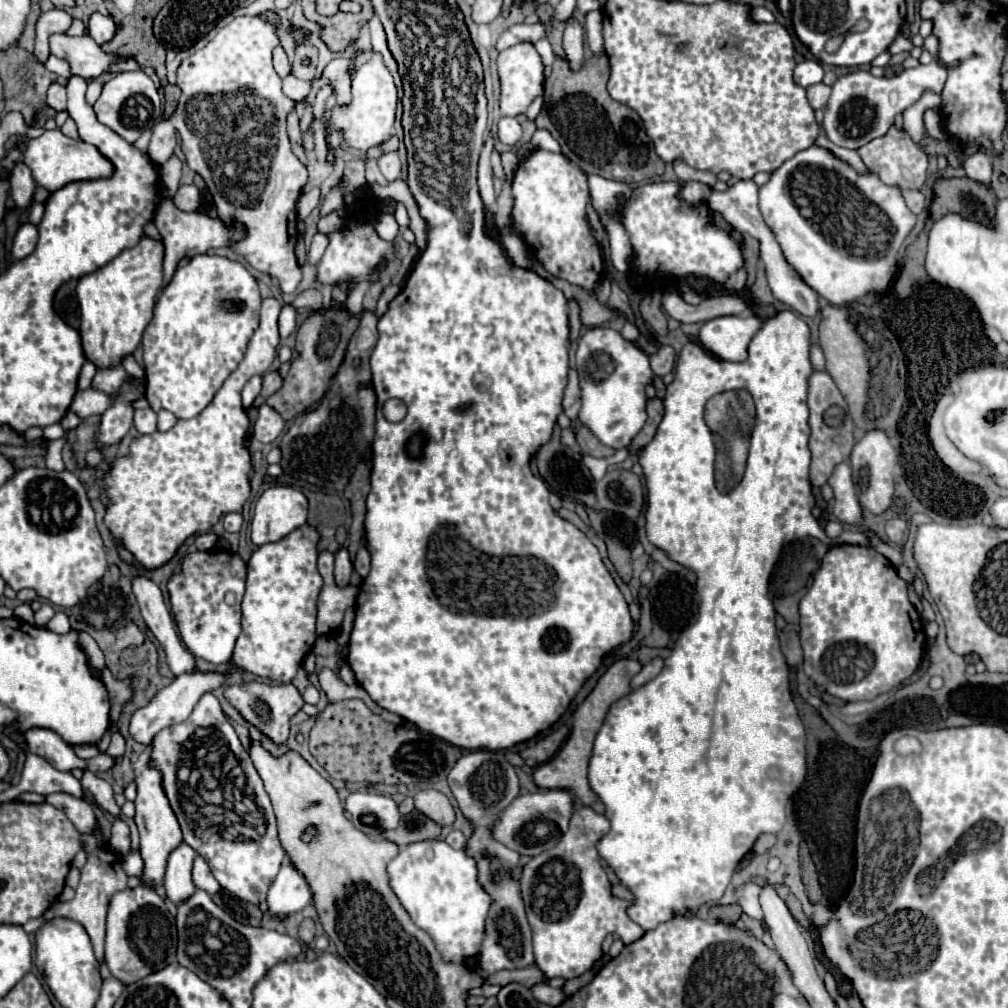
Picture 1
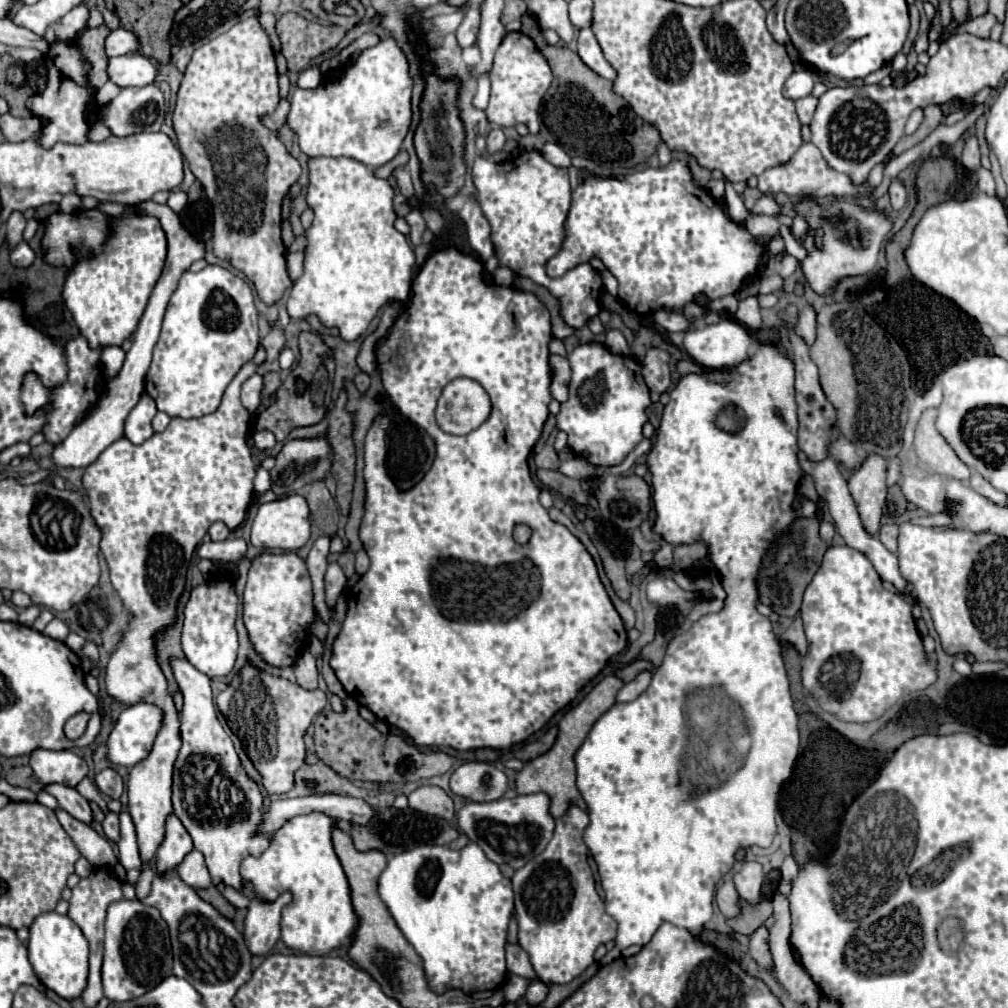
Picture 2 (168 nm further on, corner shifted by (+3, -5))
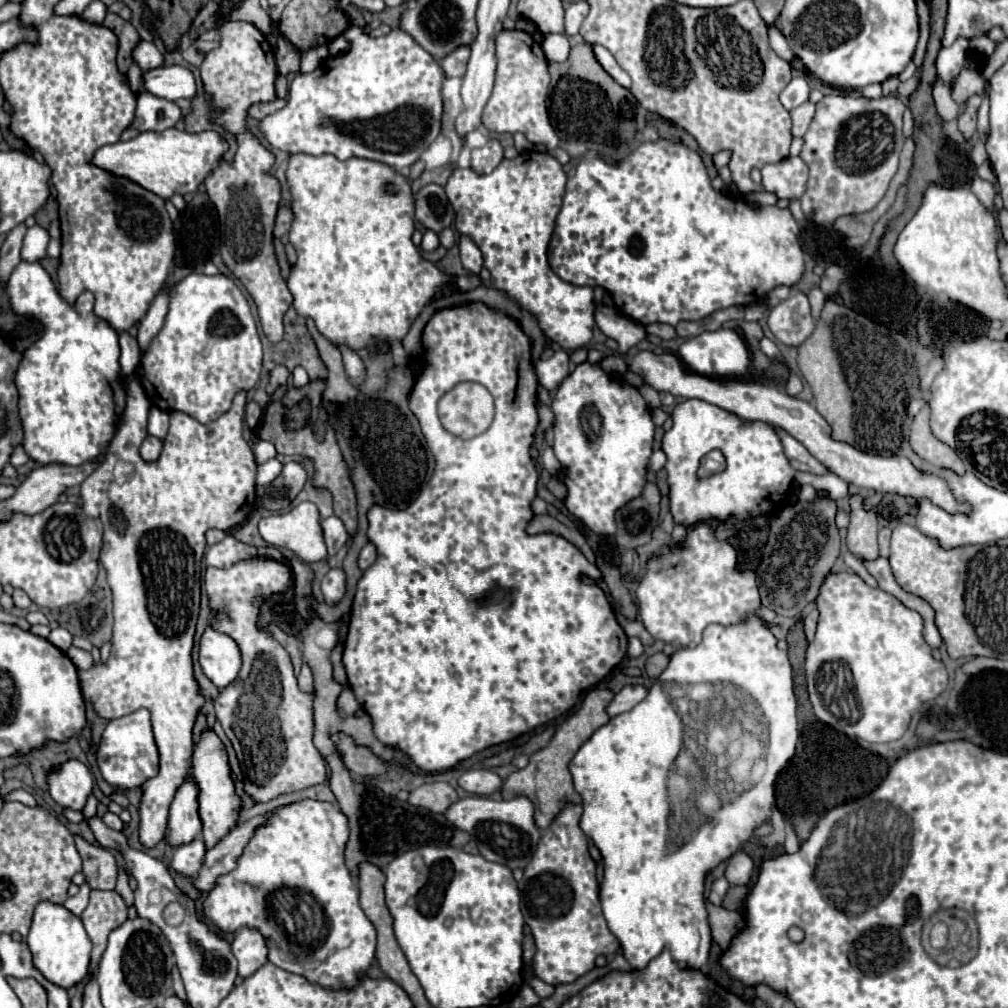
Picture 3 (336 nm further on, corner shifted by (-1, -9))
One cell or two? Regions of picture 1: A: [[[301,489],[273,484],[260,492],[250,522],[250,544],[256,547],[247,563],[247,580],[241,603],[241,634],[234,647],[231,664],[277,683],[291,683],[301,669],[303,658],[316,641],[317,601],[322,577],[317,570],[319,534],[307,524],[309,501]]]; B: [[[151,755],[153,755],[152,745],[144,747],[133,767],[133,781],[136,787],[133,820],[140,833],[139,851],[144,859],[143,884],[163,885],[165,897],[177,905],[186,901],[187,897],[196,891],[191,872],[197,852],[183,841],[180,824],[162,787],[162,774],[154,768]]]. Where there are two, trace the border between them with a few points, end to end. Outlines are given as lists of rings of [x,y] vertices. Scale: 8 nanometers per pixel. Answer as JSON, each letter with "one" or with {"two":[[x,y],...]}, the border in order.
{"A":{"two":[[306,524],[304,523],[297,527],[275,542],[263,543],[256,547]]},"B":{"two":[[183,841],[166,857],[162,876],[163,884]]}}

